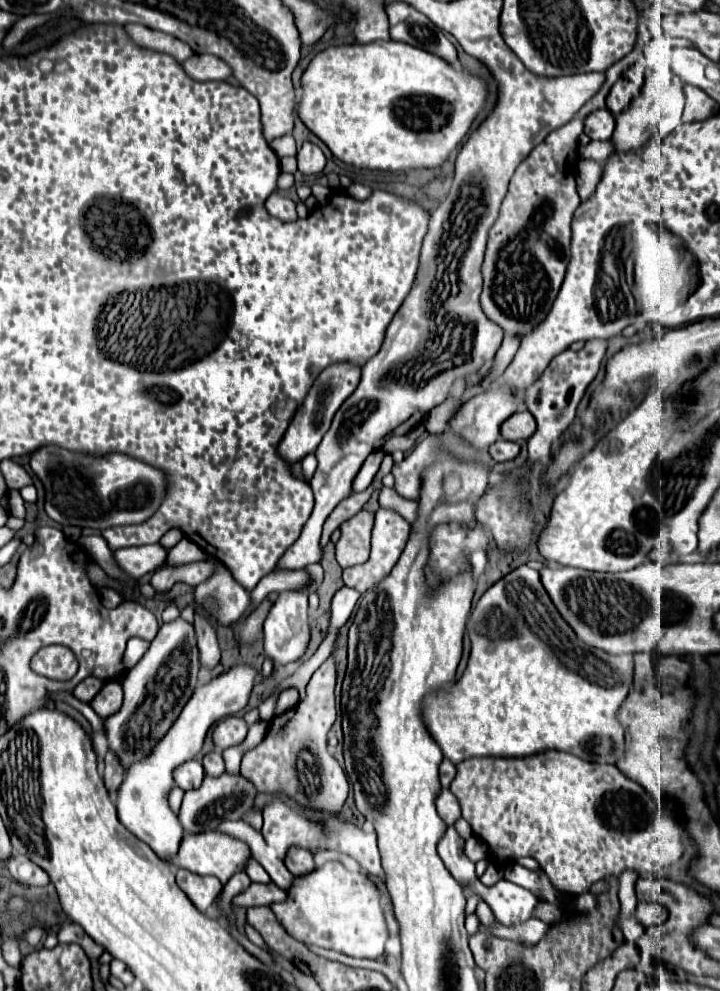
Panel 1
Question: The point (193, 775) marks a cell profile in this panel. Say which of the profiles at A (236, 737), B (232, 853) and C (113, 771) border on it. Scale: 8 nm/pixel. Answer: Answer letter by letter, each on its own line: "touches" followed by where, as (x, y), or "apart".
A: apart
B: apart
C: apart

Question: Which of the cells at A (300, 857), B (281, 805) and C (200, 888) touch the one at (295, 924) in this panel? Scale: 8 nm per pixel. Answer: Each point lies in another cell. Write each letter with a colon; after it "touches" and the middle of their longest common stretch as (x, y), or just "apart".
A: touches (309, 873)
B: touches (363, 871)
C: apart

